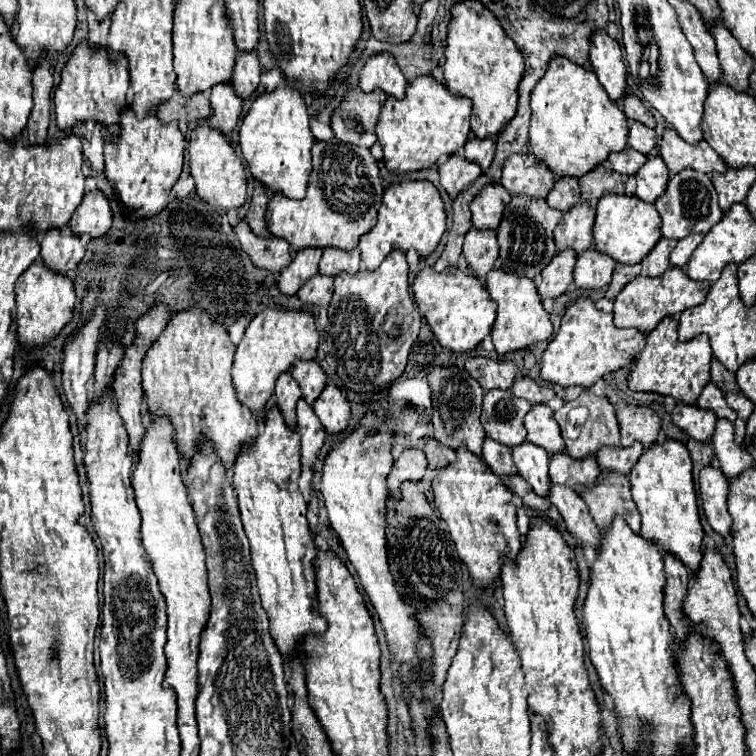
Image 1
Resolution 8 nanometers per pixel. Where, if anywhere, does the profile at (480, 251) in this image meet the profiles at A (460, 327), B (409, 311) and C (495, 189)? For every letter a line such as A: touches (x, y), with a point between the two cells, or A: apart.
A: touches (475, 275)
B: apart
C: touches (483, 228)

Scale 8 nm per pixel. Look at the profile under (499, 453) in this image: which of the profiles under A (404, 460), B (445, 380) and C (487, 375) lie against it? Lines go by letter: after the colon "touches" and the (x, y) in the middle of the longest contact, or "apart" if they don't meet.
A: apart
B: touches (482, 445)
C: apart

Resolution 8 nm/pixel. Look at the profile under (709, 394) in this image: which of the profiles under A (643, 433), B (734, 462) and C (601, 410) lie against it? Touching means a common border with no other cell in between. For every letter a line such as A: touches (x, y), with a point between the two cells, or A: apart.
A: apart
B: touches (725, 418)
C: apart

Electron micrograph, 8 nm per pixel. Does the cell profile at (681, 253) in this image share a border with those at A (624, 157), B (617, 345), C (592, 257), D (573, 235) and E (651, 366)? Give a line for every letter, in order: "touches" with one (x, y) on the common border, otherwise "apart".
A: apart
B: apart
C: apart
D: apart
E: apart

